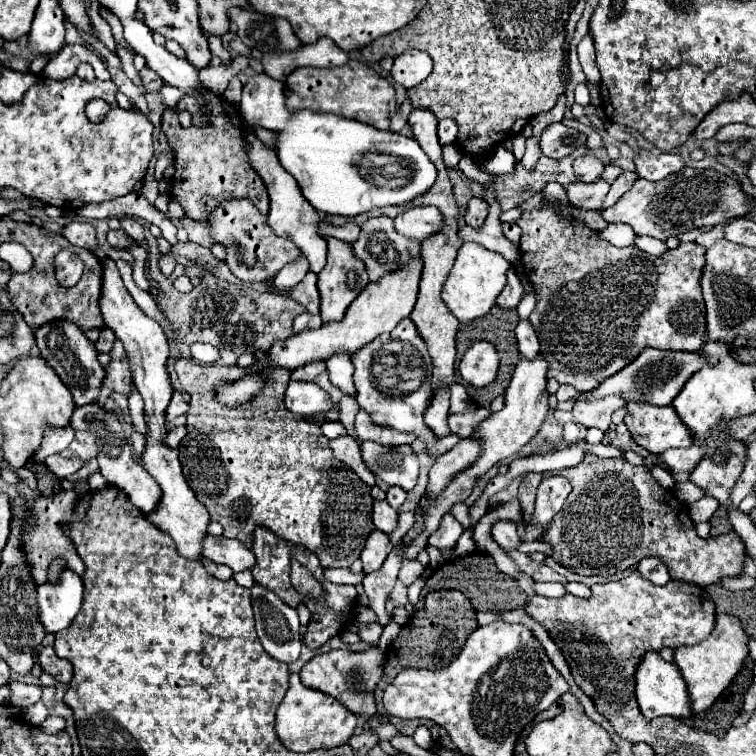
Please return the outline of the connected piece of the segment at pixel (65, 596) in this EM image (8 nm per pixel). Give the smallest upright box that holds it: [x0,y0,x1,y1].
[38,569,84,633]

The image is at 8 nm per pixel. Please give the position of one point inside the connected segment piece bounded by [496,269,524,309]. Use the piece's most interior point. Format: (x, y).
(509, 298)

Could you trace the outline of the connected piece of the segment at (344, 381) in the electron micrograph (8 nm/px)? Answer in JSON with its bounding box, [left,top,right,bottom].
[326,357,356,393]

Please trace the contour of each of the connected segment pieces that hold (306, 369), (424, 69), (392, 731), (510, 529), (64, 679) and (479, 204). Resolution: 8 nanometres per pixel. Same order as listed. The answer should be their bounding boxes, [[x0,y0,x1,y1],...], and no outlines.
[[290,363,326,381],[390,49,432,89],[372,719,400,741],[492,521,522,551],[38,647,74,683],[464,197,488,229]]

